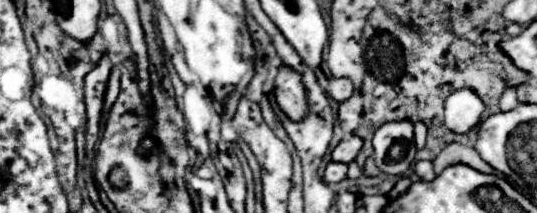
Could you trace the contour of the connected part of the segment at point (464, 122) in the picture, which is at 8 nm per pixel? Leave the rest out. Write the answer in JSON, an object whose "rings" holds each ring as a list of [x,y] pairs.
{"rings":[[[454,91],[446,99],[444,123],[452,133],[468,133],[482,121],[484,103],[474,95],[474,91]]]}

